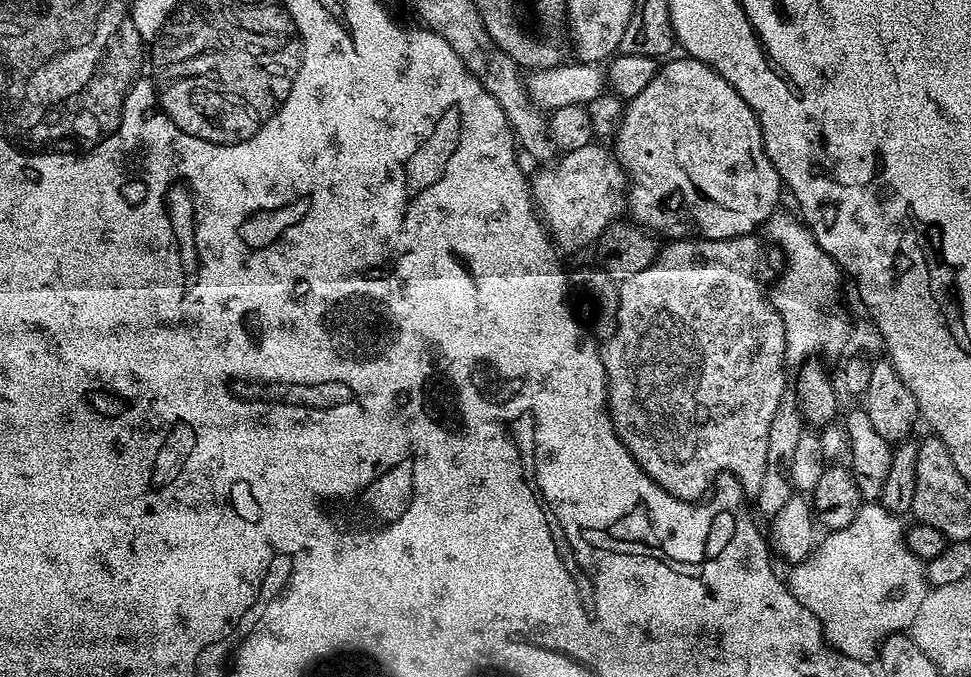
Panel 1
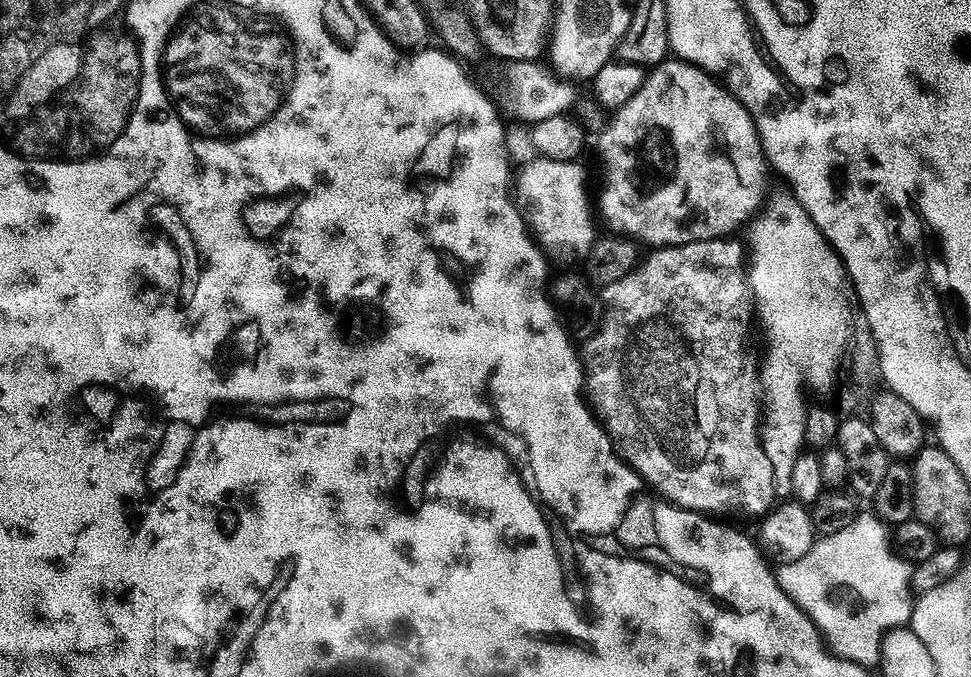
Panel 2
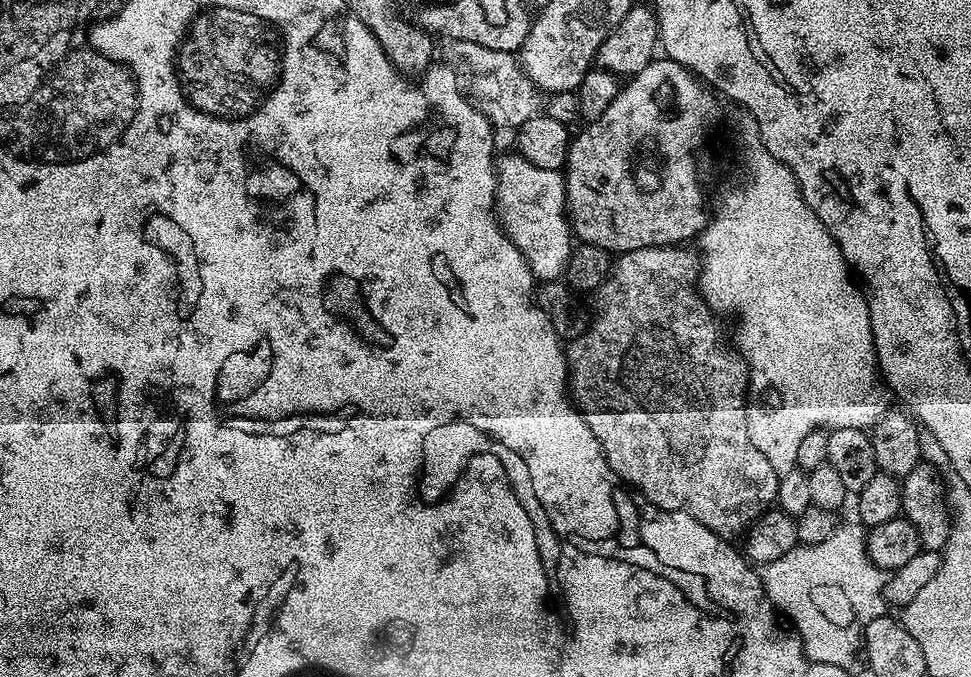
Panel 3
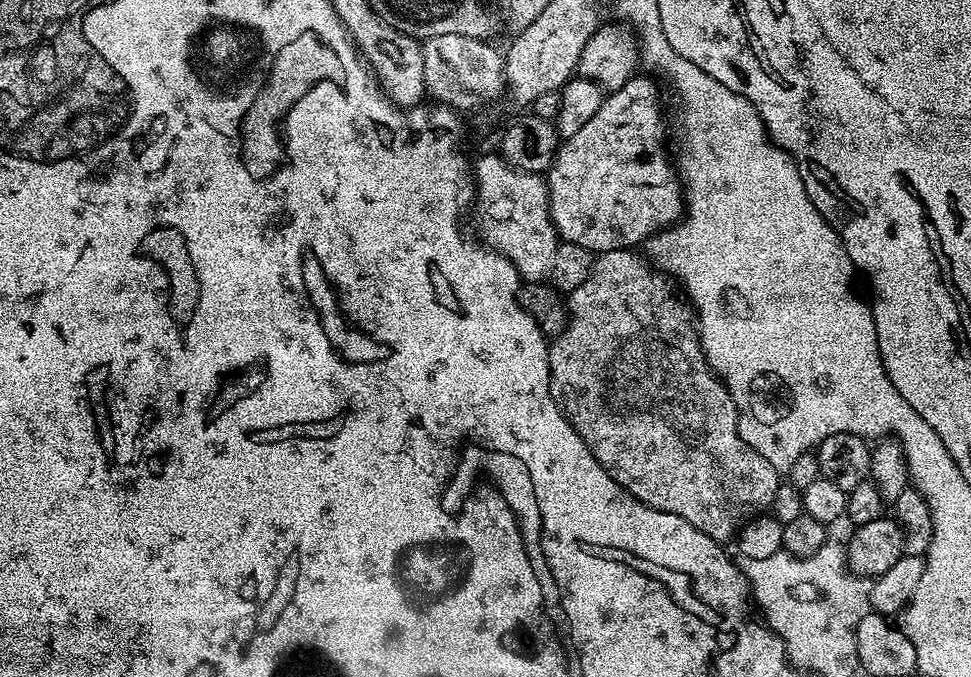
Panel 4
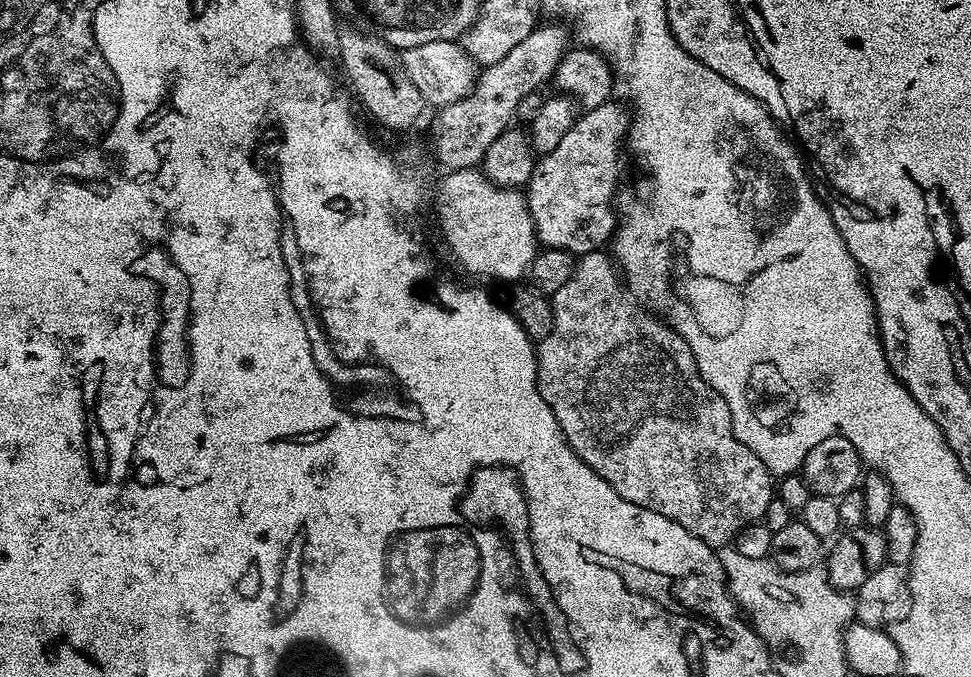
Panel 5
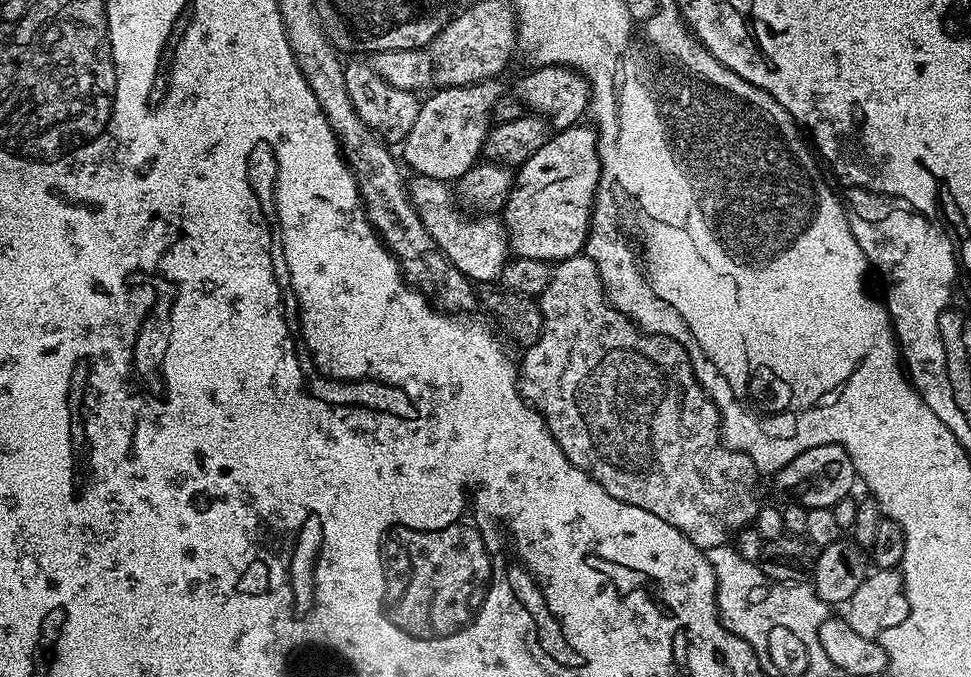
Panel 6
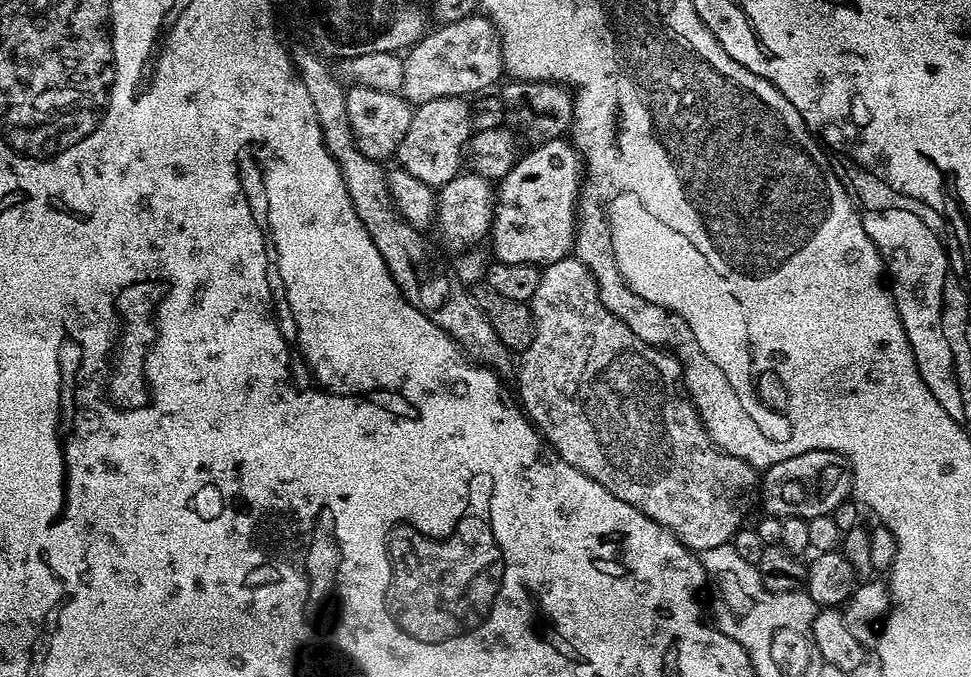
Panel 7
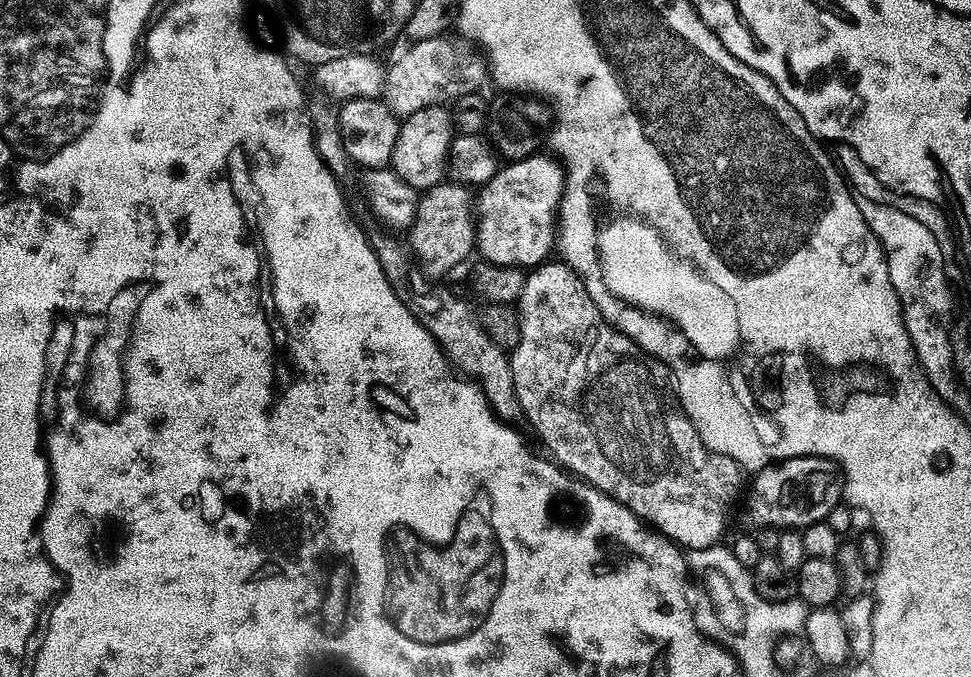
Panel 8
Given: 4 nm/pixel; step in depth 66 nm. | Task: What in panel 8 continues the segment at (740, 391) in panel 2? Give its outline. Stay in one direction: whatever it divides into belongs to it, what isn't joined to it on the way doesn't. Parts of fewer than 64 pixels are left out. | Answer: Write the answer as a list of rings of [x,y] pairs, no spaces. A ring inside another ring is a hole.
[[[545,262],[536,265],[524,277],[522,294],[515,301],[514,307],[520,317],[520,341],[518,346],[511,349],[512,373],[514,374],[514,390],[518,394],[518,402],[522,402],[524,420],[527,423],[540,424],[544,420],[544,444],[549,448],[551,459],[557,465],[563,466],[573,477],[581,476],[585,485],[591,486],[598,492],[613,496],[622,506],[626,506],[637,518],[644,521],[649,528],[667,536],[673,544],[684,550],[702,550],[711,544],[721,543],[720,535],[728,524],[728,511],[736,499],[741,499],[742,485],[746,476],[734,458],[726,458],[726,454],[711,452],[698,438],[698,430],[690,422],[688,415],[680,409],[680,402],[674,391],[674,381],[663,360],[644,351],[641,345],[622,334],[619,328],[612,325],[604,314],[598,310],[594,298],[586,290],[582,278],[573,268],[563,262]]]

